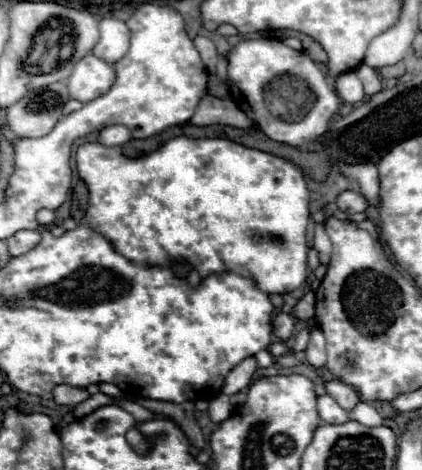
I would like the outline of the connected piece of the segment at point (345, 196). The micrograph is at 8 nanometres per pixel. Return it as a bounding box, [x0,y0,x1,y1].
[338,191,366,215]

